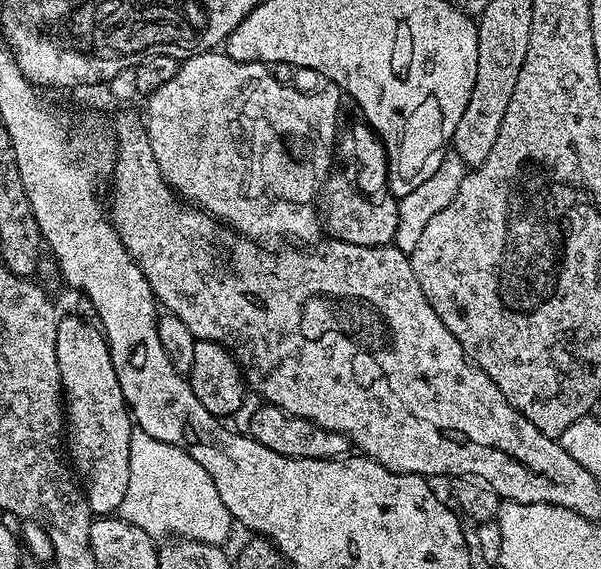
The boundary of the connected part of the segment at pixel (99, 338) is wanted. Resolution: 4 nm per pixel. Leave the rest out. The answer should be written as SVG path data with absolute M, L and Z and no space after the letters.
M60 316L57 327L57 367L61 371L63 384L65 445L73 462L74 472L87 495L92 514L118 514L121 499L125 499L125 487L129 487L129 443L133 432L133 418L123 398L121 383L117 383L117 371L113 371L113 359L109 355L102 328L95 323L90 325L83 317Z

